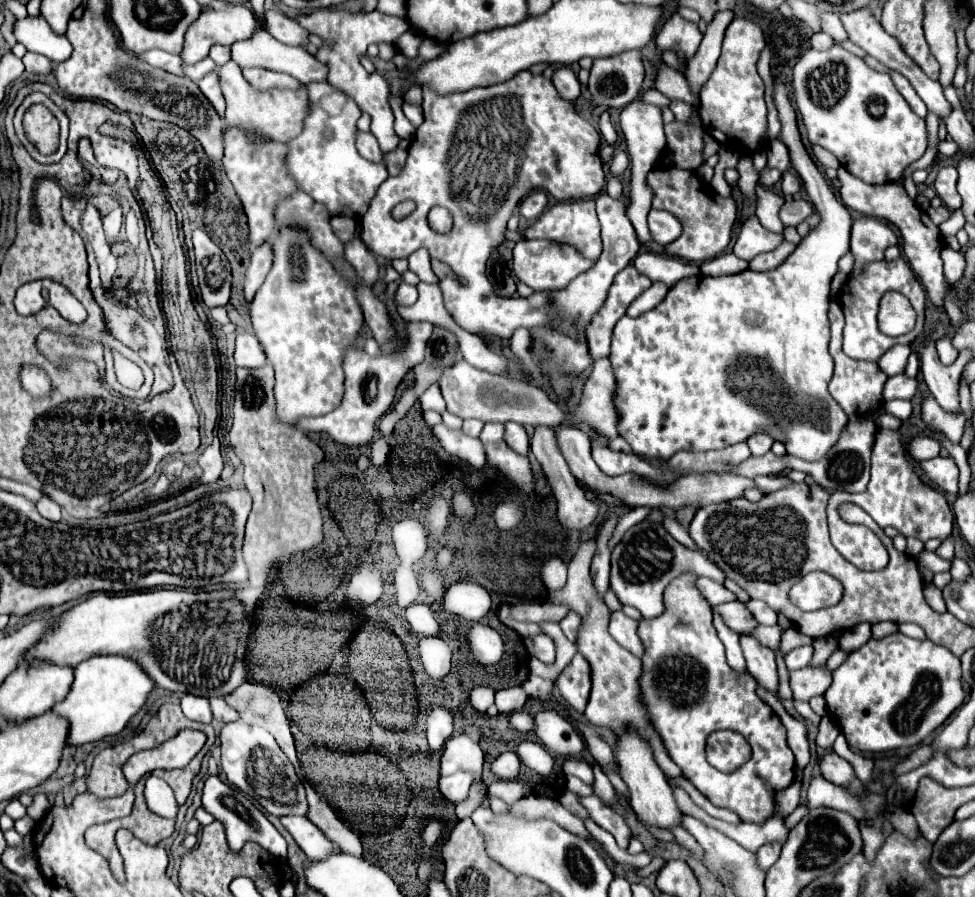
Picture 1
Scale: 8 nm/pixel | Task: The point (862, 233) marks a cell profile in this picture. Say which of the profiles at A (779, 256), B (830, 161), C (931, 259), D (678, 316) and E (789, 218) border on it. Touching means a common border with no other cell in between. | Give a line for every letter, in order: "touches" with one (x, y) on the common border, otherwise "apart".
A: apart
B: apart
C: touches (881, 220)
D: touches (850, 233)
E: apart

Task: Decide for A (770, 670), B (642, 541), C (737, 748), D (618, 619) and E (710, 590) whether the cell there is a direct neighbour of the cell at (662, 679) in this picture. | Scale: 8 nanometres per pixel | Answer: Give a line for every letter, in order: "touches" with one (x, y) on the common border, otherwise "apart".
A: touches (752, 677)
B: touches (663, 594)
C: touches (735, 768)
D: touches (639, 639)
E: touches (700, 593)

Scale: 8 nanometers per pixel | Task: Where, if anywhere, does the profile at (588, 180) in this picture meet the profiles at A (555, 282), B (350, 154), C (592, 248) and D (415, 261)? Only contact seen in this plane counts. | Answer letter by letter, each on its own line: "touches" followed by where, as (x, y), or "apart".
A: touches (543, 290)
B: touches (374, 197)
C: touches (575, 199)
D: touches (418, 249)

